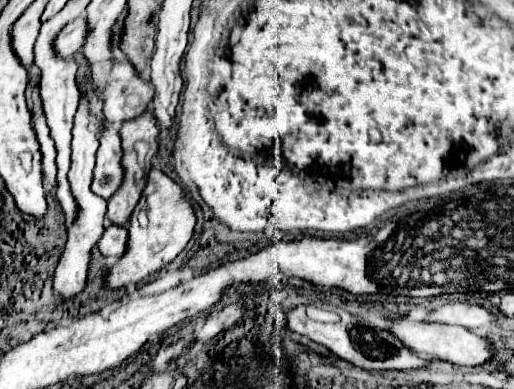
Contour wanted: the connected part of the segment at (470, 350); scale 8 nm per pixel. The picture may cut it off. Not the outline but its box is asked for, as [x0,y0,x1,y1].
[390,318,494,366]

